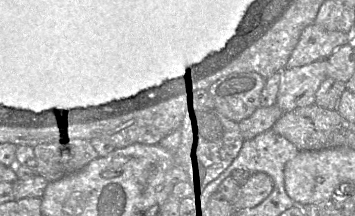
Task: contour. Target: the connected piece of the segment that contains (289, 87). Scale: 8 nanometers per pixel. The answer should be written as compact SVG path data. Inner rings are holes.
M327 59L279 73L281 79L276 105L284 113L290 112L314 104L316 92L327 78Z

